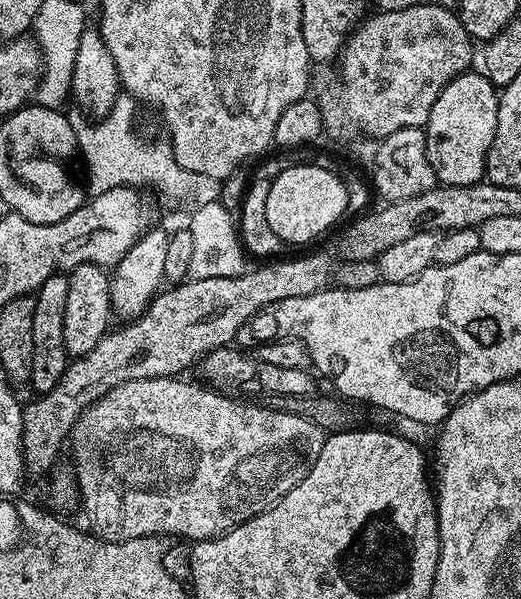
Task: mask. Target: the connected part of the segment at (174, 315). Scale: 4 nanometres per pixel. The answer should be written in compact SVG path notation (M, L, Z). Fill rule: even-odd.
M315 251L312 255L299 255L296 259L280 258L278 261L267 261L256 271L247 269L243 274L233 277L212 277L204 280L188 278L186 281L168 286L160 290L151 304L138 318L124 322L123 327L116 326L89 349L89 353L72 358L68 362L61 381L53 389L42 392L30 404L23 408L23 465L28 476L43 475L59 459L62 449L71 433L71 426L76 423L86 407L92 407L105 393L109 393L117 385L125 381L141 381L142 379L170 379L182 376L186 367L191 367L213 349L234 344L235 334L246 328L251 319L261 309L273 305L277 301L285 301L289 297L309 297L318 291L326 291L332 286L333 276L337 268L334 254L326 255L323 251Z

